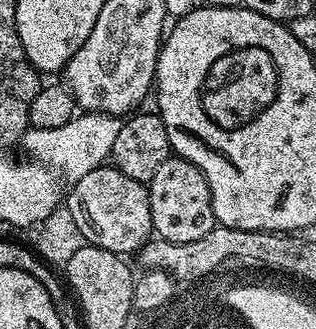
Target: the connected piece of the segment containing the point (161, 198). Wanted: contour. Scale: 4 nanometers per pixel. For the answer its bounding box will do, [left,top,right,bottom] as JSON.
[146,154,217,242]

